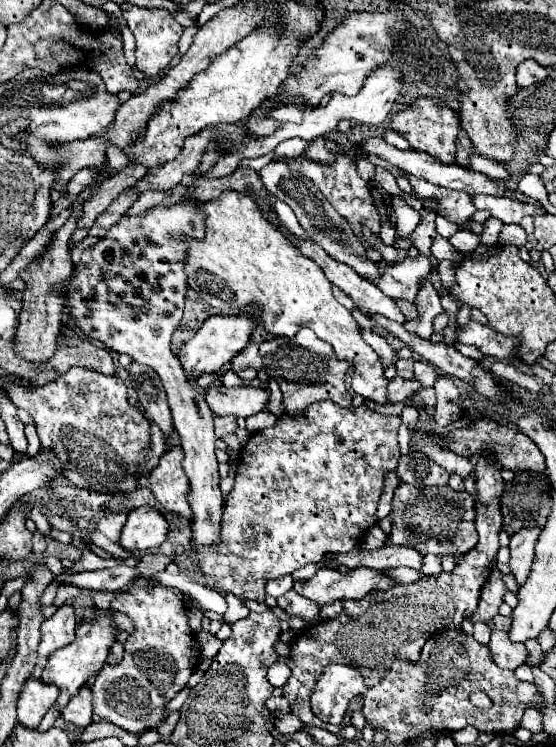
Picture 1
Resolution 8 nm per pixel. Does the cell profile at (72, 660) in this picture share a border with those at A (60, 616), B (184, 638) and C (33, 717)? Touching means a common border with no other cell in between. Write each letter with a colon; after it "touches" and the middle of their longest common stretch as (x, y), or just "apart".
A: touches (58, 649)
B: touches (100, 669)
C: touches (50, 685)

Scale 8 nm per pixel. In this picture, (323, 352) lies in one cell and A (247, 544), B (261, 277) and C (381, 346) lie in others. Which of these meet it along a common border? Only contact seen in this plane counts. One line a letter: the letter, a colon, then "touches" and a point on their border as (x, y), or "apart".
A: touches (315, 402)
B: touches (322, 340)
C: apart

